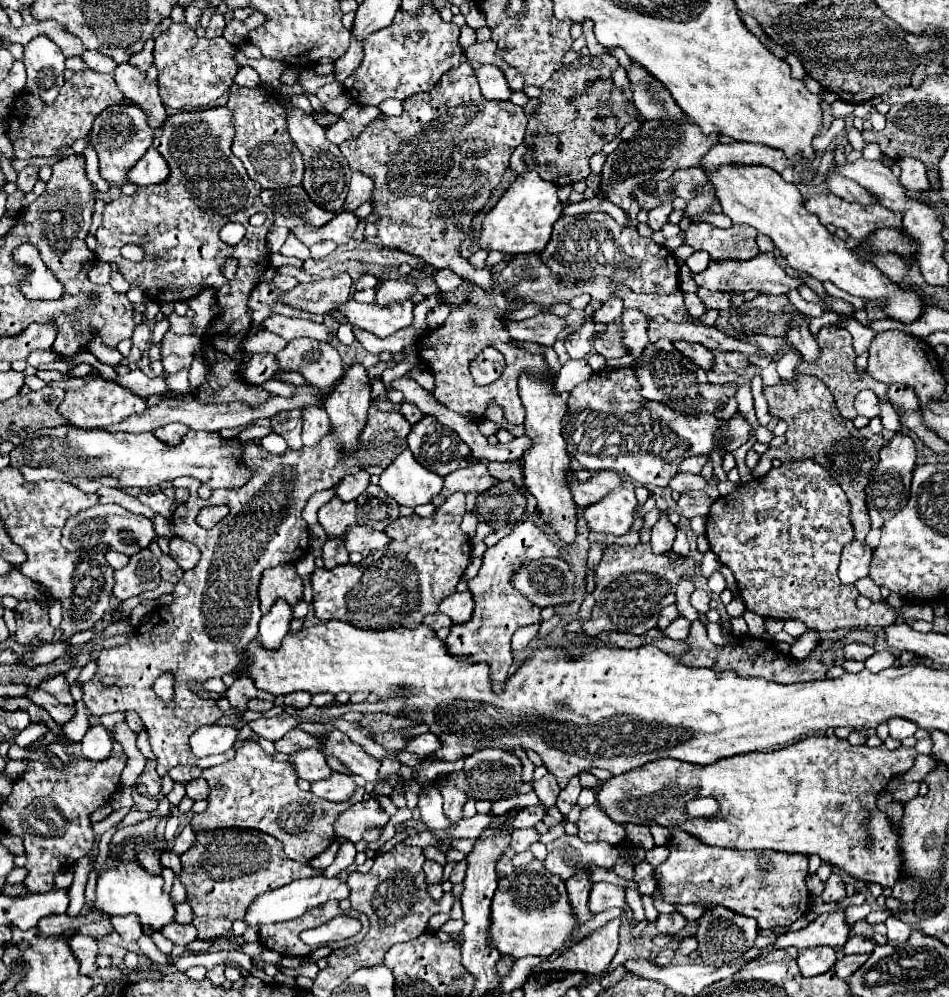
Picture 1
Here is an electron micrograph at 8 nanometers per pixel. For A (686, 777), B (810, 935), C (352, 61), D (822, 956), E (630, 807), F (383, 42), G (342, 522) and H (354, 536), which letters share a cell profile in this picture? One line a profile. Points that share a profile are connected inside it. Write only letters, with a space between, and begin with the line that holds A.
A E
B
C
D
F
G
H

